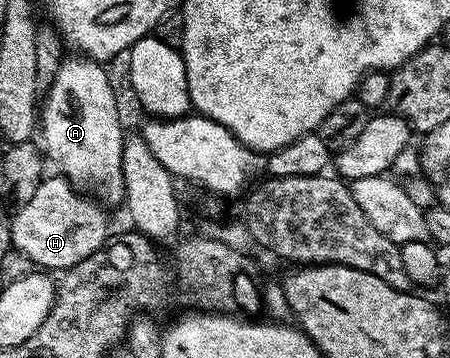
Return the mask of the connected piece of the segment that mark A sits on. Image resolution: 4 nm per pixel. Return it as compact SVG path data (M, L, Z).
M71 55L61 61L60 70L41 101L41 145L46 160L50 164L52 161L72 185L90 191L110 207L118 201L120 204L125 197L121 167L125 128L119 122L119 105L103 69L106 68L100 62L82 55Z

